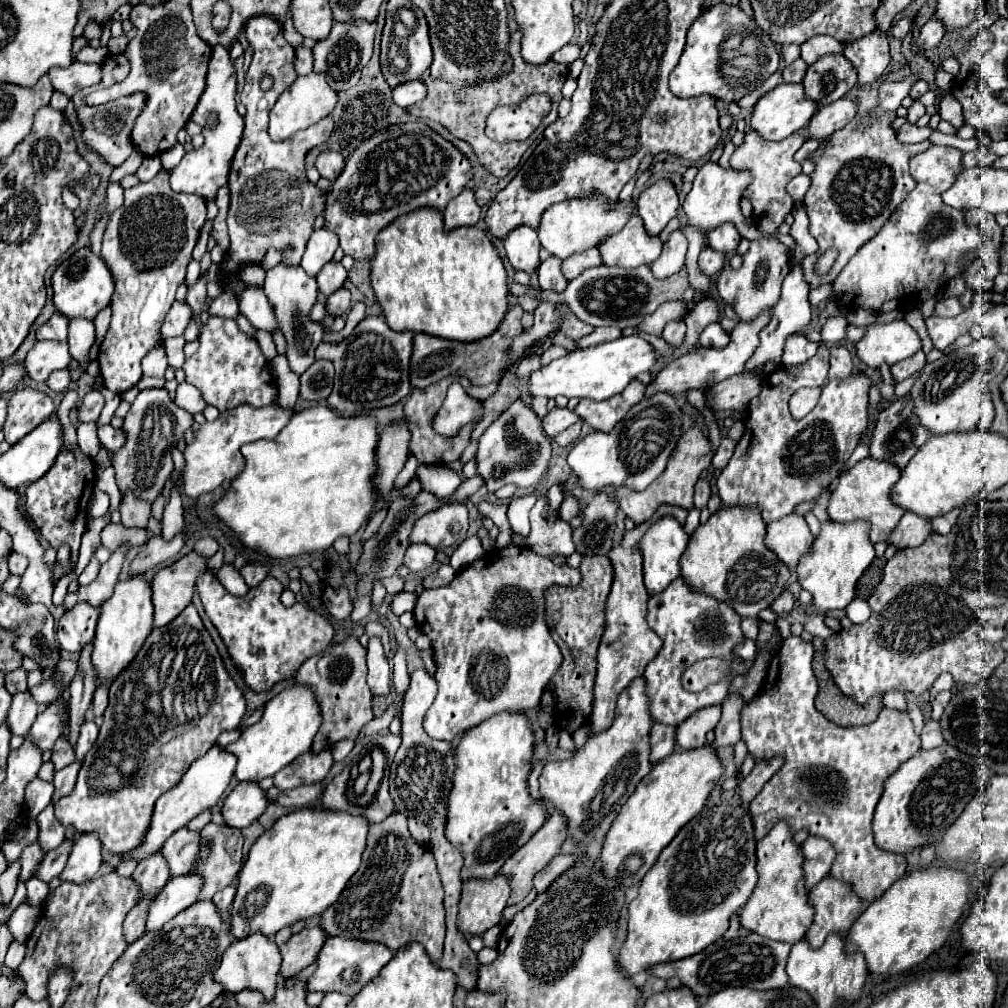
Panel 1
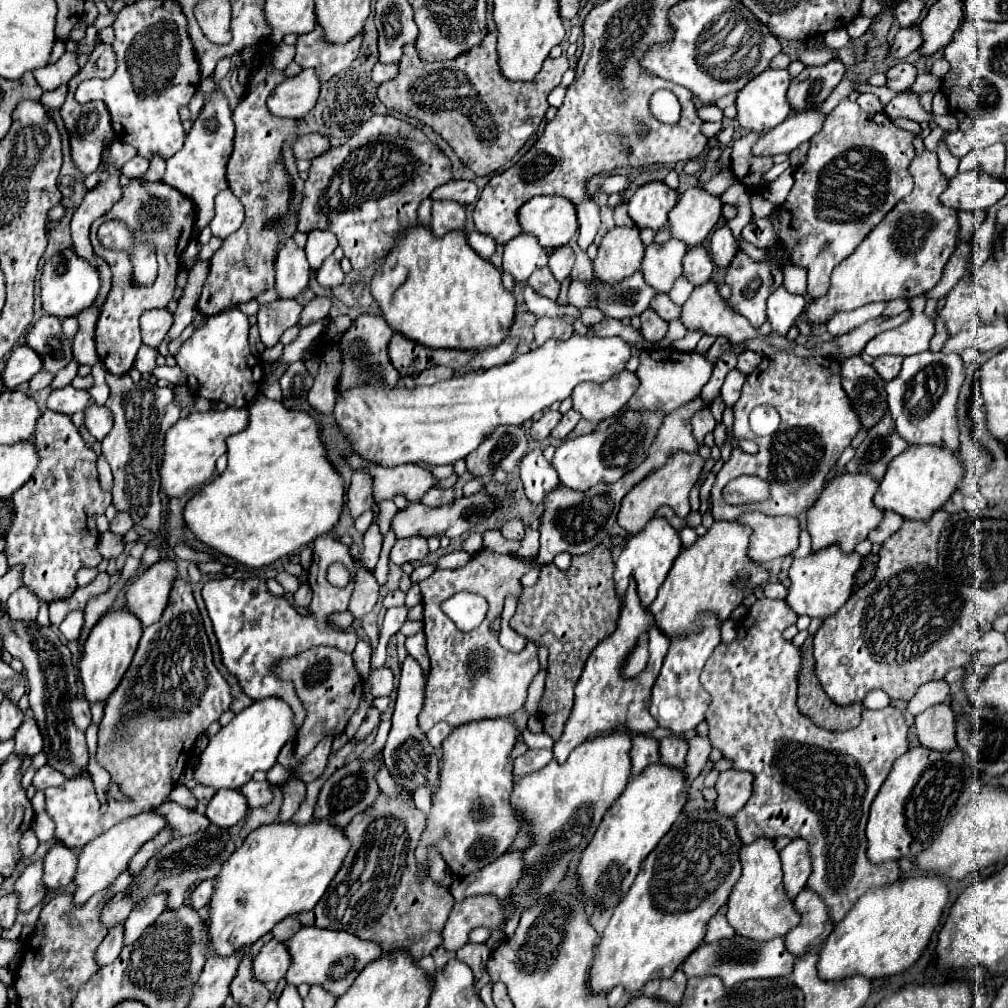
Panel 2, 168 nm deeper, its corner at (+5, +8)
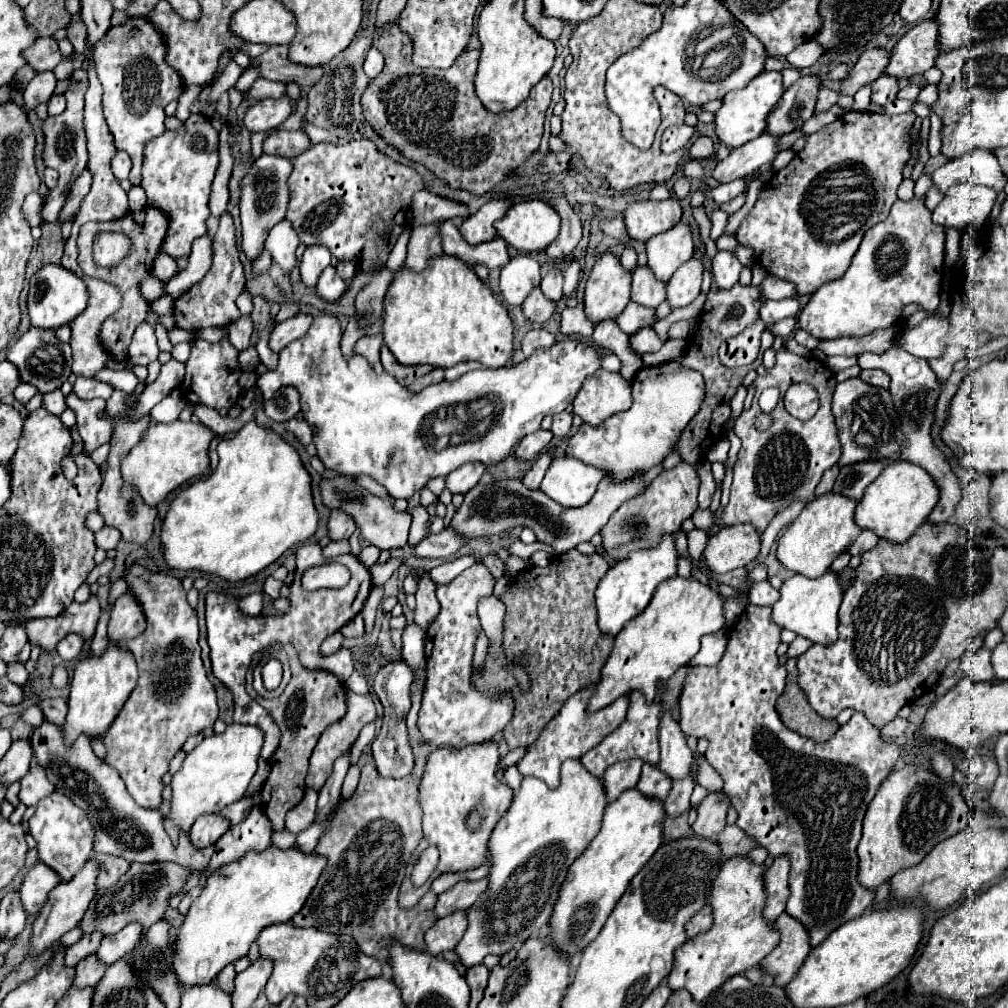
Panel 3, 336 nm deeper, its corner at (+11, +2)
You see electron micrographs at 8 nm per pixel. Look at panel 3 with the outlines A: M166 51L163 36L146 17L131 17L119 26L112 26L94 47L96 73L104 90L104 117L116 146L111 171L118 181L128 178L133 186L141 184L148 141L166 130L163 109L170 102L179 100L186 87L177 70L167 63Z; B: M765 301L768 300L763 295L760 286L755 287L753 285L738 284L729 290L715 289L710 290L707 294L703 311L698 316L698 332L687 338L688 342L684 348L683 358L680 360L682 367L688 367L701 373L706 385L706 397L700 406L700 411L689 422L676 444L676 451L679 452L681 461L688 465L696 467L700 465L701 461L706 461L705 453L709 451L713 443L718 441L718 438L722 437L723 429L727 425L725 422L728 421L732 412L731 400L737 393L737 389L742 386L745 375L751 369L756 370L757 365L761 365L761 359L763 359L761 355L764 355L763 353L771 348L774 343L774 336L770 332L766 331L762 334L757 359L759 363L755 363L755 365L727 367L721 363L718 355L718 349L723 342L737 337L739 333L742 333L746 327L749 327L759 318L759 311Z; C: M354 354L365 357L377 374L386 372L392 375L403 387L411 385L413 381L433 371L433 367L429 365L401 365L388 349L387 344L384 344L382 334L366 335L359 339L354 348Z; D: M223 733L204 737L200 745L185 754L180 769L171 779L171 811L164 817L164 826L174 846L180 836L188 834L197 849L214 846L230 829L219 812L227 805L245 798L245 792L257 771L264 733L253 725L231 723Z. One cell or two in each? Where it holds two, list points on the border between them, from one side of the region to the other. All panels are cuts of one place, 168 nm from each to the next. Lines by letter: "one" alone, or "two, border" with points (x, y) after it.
A: two, border (116, 148), (121, 148), (130, 158), (131, 167), (128, 178)
B: one
C: two, border (383, 344), (379, 347), (379, 360), (384, 371)
D: two, border (218, 814), (216, 812), (201, 814), (192, 823), (188, 833)

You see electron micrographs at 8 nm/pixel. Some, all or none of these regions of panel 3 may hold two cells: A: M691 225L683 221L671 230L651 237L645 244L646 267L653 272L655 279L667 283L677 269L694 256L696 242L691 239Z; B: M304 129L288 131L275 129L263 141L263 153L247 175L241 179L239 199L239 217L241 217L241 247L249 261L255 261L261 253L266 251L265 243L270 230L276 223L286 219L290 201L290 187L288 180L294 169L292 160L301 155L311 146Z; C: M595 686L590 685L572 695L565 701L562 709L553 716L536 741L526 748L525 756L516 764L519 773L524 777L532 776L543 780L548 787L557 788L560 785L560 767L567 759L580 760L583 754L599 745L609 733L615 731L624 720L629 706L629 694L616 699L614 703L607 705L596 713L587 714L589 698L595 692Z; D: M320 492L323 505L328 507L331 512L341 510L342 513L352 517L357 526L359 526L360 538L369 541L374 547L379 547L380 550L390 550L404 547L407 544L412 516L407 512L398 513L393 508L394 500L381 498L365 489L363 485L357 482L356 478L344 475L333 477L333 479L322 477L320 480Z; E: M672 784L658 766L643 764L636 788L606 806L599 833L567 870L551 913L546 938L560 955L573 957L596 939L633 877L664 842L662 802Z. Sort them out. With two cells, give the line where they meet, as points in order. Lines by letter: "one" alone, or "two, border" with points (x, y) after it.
A: one
B: two, border (263, 153), (287, 156), (292, 159)
C: one
D: one
E: two, border (635, 788), (649, 798), (662, 801)

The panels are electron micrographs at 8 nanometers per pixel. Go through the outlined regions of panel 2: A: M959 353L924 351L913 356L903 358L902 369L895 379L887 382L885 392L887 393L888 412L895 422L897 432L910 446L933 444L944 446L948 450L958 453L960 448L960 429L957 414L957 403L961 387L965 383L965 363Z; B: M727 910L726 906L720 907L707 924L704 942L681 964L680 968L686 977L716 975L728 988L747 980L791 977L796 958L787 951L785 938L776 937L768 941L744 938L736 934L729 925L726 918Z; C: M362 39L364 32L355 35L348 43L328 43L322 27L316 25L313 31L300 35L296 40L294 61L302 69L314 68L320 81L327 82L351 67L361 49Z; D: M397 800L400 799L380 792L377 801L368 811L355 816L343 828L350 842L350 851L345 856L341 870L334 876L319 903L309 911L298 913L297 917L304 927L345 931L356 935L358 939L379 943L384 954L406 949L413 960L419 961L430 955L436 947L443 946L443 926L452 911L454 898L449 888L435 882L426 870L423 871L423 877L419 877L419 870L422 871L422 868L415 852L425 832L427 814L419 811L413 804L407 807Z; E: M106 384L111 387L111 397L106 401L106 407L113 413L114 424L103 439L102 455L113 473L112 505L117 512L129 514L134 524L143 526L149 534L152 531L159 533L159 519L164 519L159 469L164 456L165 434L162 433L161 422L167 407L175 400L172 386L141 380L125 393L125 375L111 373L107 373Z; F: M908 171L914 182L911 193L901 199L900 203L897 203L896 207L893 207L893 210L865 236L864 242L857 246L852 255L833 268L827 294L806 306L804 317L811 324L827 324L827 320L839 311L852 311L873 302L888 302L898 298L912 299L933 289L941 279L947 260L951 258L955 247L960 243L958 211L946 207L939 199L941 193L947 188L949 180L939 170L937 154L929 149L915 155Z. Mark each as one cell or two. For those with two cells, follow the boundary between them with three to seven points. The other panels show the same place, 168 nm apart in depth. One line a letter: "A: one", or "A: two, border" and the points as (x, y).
A: one
B: two, border (735, 935), (713, 942), (704, 942)
C: one
D: one
E: one
F: one

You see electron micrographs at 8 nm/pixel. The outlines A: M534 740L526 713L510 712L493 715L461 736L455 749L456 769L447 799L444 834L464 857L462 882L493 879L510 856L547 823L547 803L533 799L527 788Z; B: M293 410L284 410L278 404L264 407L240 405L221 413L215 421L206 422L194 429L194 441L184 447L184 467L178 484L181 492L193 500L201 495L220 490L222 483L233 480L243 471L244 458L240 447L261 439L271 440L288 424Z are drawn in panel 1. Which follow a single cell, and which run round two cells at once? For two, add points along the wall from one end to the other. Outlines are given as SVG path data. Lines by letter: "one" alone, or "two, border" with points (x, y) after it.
A: one
B: one

